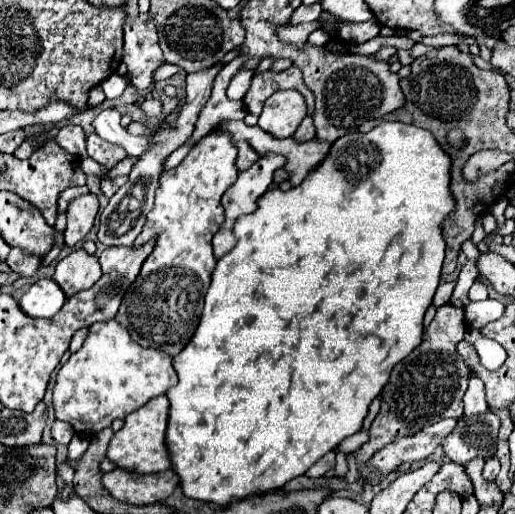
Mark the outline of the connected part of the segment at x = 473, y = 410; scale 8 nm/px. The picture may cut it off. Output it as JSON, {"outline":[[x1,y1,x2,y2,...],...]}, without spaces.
{"outline":[[471,374,471,382,469,382,469,388,465,392,465,418,469,416,477,416,477,414,485,414,489,410,487,402,485,402,485,388,481,384,481,380,477,380,477,376]]}

